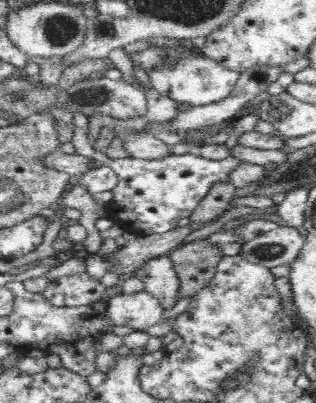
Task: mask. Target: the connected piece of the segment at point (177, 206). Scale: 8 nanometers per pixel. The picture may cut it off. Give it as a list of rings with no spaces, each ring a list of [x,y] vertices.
[[[70,112],[74,119],[75,150],[78,154],[112,168],[117,174],[119,182],[112,192],[112,202],[104,205],[112,222],[118,224],[125,232],[137,236],[152,236],[152,234],[166,234],[176,230],[176,224],[183,218],[190,218],[200,206],[202,200],[208,198],[208,193],[216,184],[230,184],[232,172],[236,172],[242,165],[247,165],[237,156],[230,155],[224,160],[208,160],[196,153],[172,155],[156,160],[124,158],[112,159],[105,150],[96,150],[88,143],[88,119],[83,112]]]

